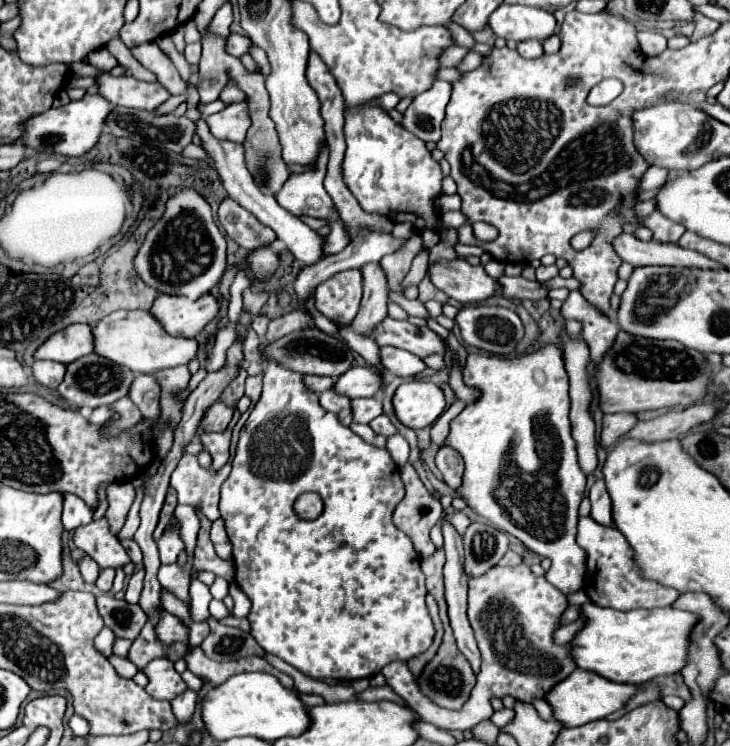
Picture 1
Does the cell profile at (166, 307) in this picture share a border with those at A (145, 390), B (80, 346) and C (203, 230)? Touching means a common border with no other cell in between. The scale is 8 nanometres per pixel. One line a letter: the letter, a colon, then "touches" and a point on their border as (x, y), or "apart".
A: apart
B: apart
C: touches (185, 295)

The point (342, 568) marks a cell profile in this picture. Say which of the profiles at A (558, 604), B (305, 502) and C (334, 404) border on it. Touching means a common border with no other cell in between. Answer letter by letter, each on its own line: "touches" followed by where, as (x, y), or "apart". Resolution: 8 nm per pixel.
A: touches (392, 661)
B: touches (314, 516)
C: touches (332, 412)

